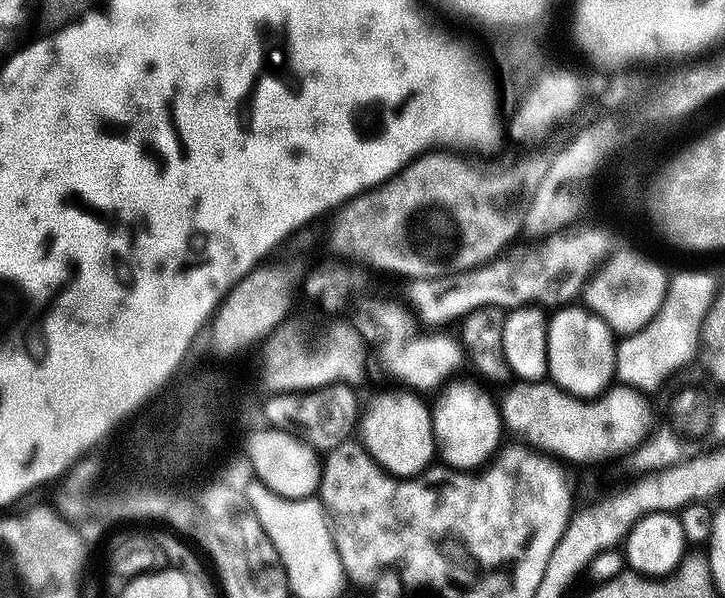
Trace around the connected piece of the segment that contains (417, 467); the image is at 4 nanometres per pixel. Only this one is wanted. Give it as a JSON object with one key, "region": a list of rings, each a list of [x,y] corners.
{"region":[[[396,391],[400,392],[388,392],[374,399],[368,409],[363,409],[358,421],[358,436],[360,434],[364,449],[384,471],[391,476],[411,478],[433,463],[437,455],[436,435],[429,405],[424,405],[415,391]]]}

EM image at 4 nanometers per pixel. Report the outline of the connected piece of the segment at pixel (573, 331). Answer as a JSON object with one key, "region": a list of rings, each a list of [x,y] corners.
{"region":[[[564,306],[551,313],[548,322],[548,376],[551,383],[571,396],[595,398],[613,383],[617,337],[587,307]]]}

